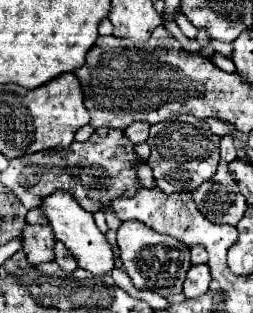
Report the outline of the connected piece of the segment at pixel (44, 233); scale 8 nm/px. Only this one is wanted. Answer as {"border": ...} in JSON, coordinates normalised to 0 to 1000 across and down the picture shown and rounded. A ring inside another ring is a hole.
{"border":[[[107,716],[91,735],[91,799],[107,812],[107,831],[123,843],[170,843],[202,837],[217,805],[217,748],[202,741],[202,722],[123,722]]]}

